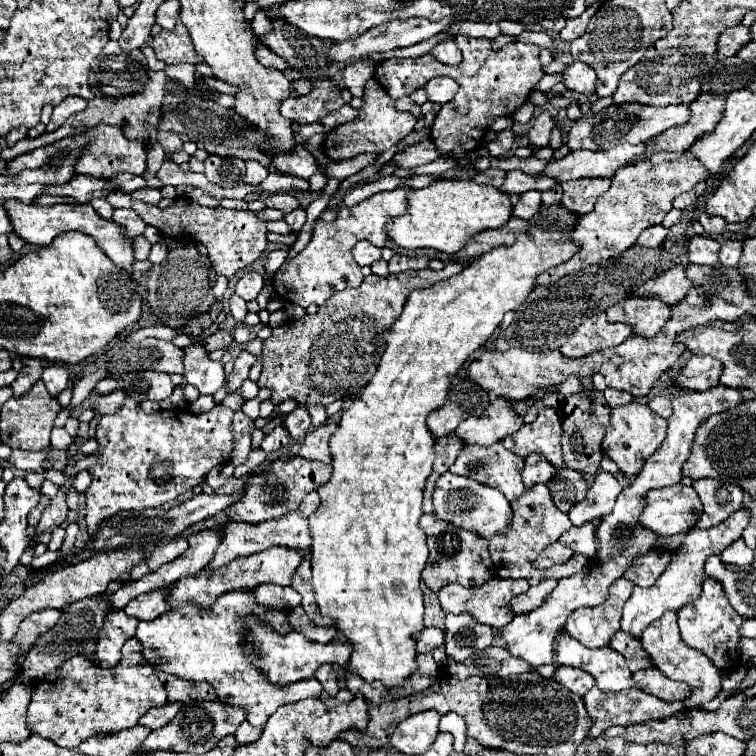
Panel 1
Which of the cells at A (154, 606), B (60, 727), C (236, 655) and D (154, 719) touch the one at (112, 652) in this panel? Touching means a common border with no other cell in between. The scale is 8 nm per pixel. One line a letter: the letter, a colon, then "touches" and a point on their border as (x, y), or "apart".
A: touches (131, 615)
B: touches (111, 665)
C: touches (136, 628)
D: apart

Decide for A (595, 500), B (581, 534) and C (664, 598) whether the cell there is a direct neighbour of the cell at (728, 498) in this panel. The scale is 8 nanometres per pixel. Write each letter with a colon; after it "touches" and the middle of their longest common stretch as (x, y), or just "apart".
A: apart
B: apart
C: touches (719, 523)

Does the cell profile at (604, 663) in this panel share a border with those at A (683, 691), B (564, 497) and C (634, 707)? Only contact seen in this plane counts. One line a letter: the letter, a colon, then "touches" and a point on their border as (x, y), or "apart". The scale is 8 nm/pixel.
A: touches (635, 682)
B: apart
C: touches (616, 691)

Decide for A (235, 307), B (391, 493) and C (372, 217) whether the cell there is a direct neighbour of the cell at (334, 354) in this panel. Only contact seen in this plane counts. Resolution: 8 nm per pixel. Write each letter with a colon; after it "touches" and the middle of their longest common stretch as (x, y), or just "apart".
A: apart
B: touches (400, 314)
C: touches (342, 291)

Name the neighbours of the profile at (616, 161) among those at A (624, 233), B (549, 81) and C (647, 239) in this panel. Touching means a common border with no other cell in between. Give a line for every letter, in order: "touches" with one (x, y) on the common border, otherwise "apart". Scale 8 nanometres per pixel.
A: touches (620, 167)
B: apart
C: apart

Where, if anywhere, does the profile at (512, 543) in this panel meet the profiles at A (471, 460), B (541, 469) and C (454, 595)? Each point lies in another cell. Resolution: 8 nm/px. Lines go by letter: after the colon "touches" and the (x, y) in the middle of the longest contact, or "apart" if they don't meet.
A: touches (519, 495)
B: touches (536, 483)
C: touches (513, 578)

